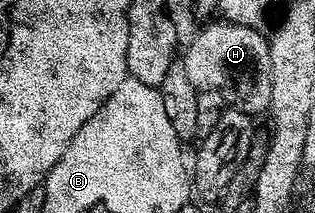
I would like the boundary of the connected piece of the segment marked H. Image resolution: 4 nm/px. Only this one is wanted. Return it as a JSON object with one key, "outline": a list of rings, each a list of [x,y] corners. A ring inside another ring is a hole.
{"outline":[[[208,21],[197,30],[192,43],[187,44],[182,62],[185,65],[187,76],[200,91],[217,91],[222,93],[225,104],[229,108],[244,111],[246,114],[256,117],[258,113],[267,112],[270,105],[270,85],[272,74],[270,73],[270,49],[269,40],[259,34],[257,28],[238,25],[227,21]]]}

